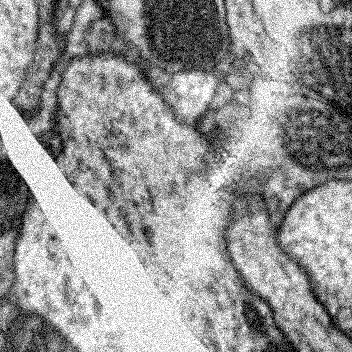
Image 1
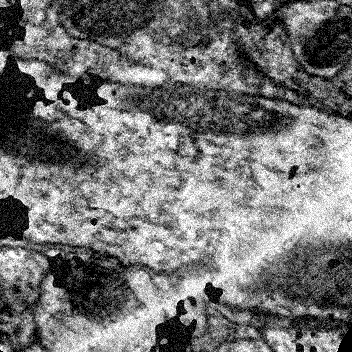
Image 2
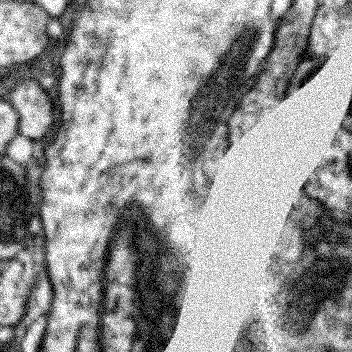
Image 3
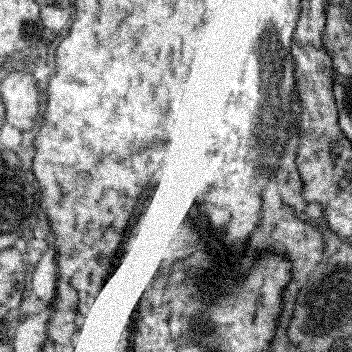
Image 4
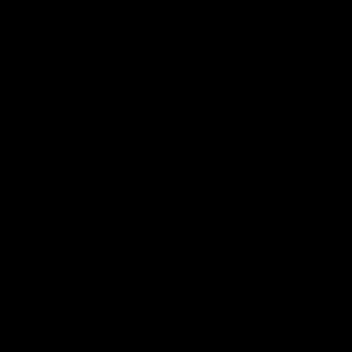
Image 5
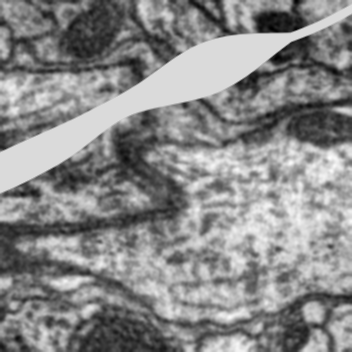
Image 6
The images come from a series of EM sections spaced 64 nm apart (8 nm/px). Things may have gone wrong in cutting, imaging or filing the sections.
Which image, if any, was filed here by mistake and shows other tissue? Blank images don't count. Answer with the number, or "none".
1

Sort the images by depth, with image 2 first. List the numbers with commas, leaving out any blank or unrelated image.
2, 3, 4, 6

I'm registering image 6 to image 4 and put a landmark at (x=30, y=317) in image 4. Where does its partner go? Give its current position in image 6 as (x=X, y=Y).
(x=13, y=291)

